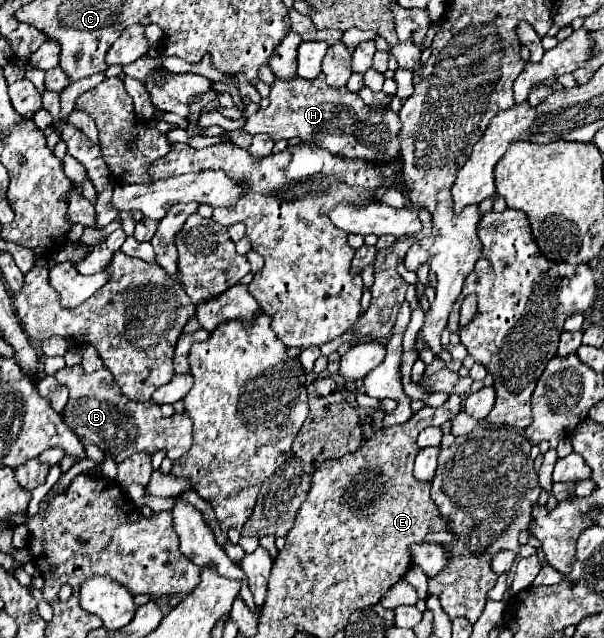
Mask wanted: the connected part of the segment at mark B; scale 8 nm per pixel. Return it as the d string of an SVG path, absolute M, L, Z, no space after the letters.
M79 365L65 367L55 373L55 379L69 387L69 403L65 407L65 423L79 437L89 439L99 445L99 449L109 455L115 463L125 461L133 453L155 453L157 449L165 449L169 459L183 457L193 445L193 423L185 413L175 413L171 417L161 417L159 405L147 401L137 403L125 399L121 389L117 387L111 371L99 369L95 373L85 373Z

